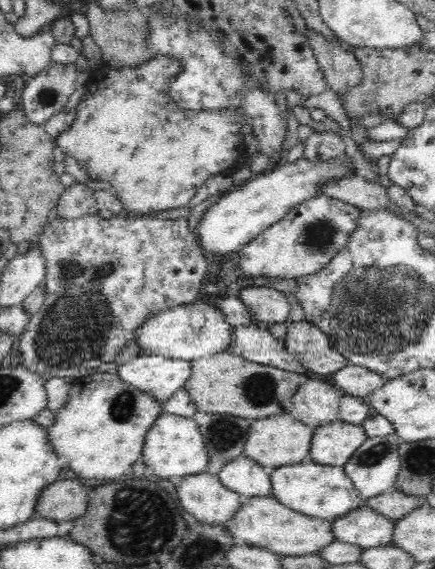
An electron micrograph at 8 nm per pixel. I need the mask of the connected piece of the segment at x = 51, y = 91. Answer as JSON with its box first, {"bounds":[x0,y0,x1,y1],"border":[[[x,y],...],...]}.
{"bounds":[21,64,88,126],"border":[[[50,64],[45,72],[33,76],[21,95],[22,110],[29,121],[44,126],[46,121],[62,111],[83,78],[88,80],[87,76],[81,76],[74,64]]]}

